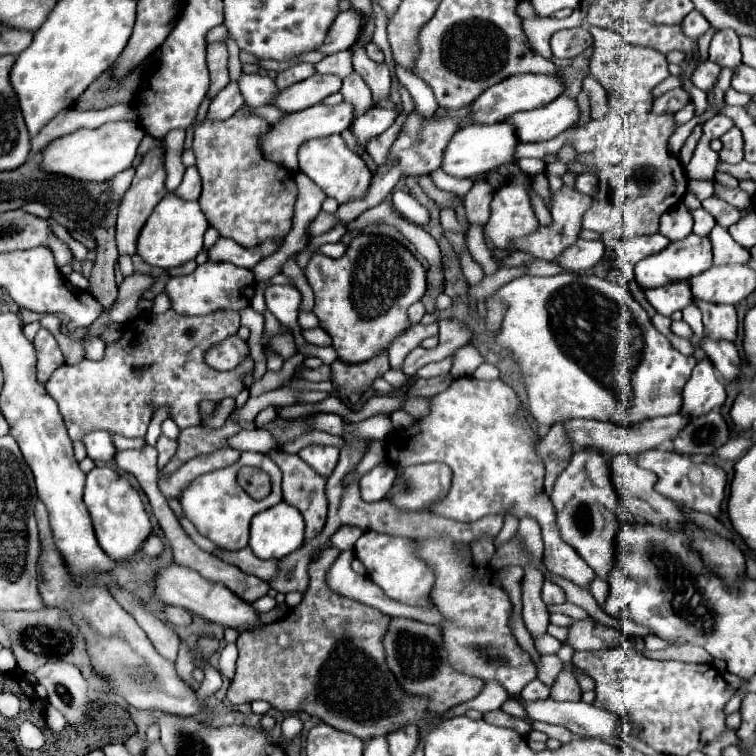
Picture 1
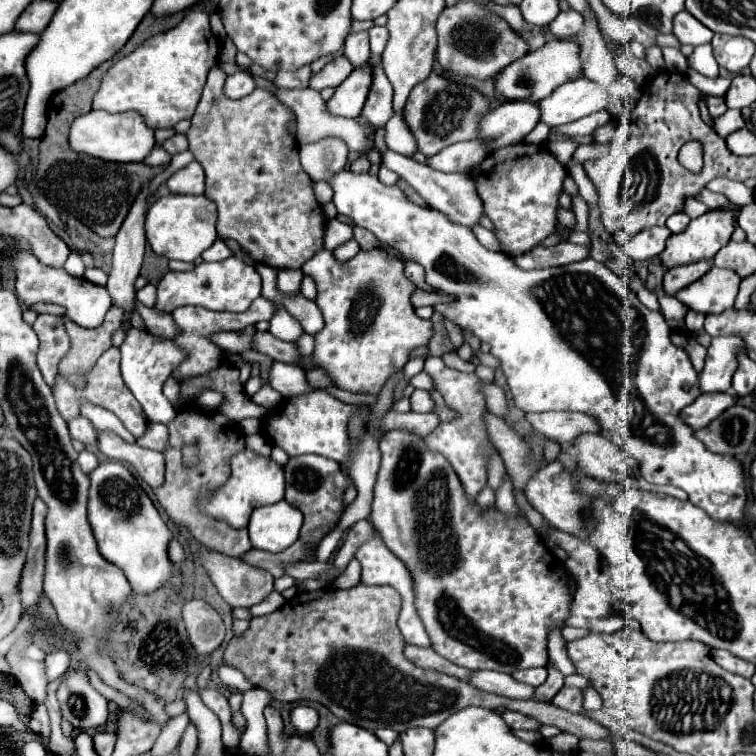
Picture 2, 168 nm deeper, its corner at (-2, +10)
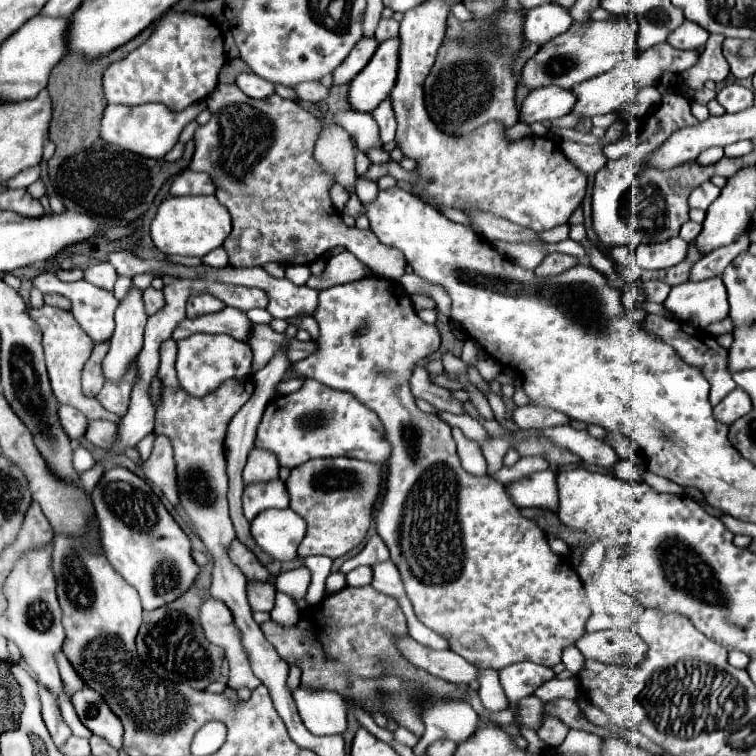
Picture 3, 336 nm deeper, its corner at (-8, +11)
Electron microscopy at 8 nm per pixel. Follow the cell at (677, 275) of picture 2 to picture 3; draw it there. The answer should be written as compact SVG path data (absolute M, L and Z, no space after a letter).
M750 231L744 233L738 241L706 253L706 255L692 267L690 279L692 279L692 281L702 281L702 279L718 277L718 275L734 261L734 257L738 257L740 253L744 253L744 251L748 249L748 245L750 245Z

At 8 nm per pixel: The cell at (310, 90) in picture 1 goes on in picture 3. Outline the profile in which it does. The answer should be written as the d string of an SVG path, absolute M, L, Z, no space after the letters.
M366 37L362 41L358 41L358 45L350 51L350 55L346 57L346 61L334 71L334 85L342 85L352 81L372 59L372 55L378 49L378 41L376 37Z

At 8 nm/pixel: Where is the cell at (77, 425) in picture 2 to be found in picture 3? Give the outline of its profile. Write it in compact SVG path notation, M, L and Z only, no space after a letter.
M58 405L58 419L70 439L82 437L82 429L86 429L86 421L88 421L78 409L70 405Z

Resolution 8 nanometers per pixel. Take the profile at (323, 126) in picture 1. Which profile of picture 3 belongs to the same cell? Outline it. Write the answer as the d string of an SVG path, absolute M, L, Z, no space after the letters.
M398 37L380 43L370 63L362 69L362 73L354 77L348 91L348 101L354 111L370 113L390 95L390 89L394 87L398 75L398 51Z

